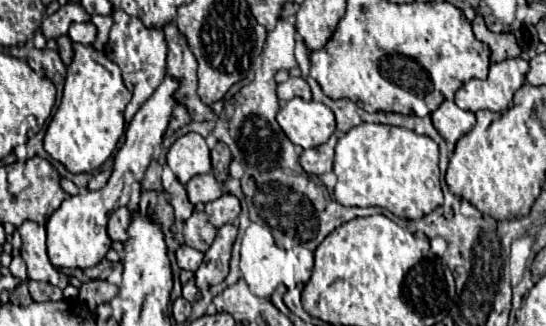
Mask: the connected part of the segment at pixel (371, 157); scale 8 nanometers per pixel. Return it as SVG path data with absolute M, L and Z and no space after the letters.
M362 123L350 129L336 143L336 159L334 173L338 177L334 187L334 197L344 207L382 207L394 213L400 219L420 219L432 213L436 207L444 203L440 189L440 169L438 169L438 145L426 137L408 129L390 127L390 125L374 125Z

